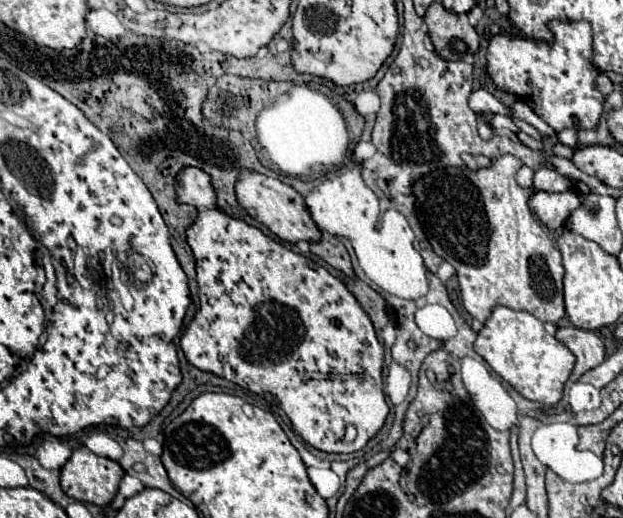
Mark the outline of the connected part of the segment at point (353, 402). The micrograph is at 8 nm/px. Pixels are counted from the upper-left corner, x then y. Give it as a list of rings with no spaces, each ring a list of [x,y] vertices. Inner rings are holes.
[[[183,167],[177,174],[176,178],[176,193],[177,203],[187,203],[187,205],[193,205],[197,209],[197,217],[193,221],[193,225],[187,227],[187,243],[195,255],[195,261],[197,261],[197,285],[199,285],[199,309],[193,317],[193,321],[189,323],[189,327],[185,329],[183,337],[181,337],[181,349],[187,357],[187,361],[201,369],[201,371],[207,371],[207,373],[213,373],[217,377],[223,377],[243,389],[249,389],[257,395],[263,395],[263,393],[271,393],[281,409],[287,413],[287,417],[291,419],[293,423],[293,429],[315,449],[319,451],[325,451],[325,453],[353,453],[353,451],[359,451],[367,445],[367,441],[371,437],[375,437],[375,433],[385,425],[385,419],[389,415],[389,407],[385,403],[385,395],[383,395],[383,377],[381,377],[381,369],[383,369],[383,345],[379,343],[377,335],[375,335],[375,327],[369,319],[369,315],[363,311],[363,307],[357,303],[355,295],[343,285],[343,281],[339,281],[337,277],[333,277],[325,267],[317,265],[315,267],[311,265],[311,261],[305,257],[305,255],[297,255],[289,249],[285,249],[281,243],[277,243],[275,239],[267,237],[261,229],[245,223],[243,219],[233,219],[231,215],[227,215],[223,209],[219,209],[217,205],[217,193],[213,189],[213,183],[211,183],[211,177],[209,173],[205,173],[203,169],[199,167]],[[347,425],[353,425],[357,429],[357,437],[353,443],[343,443],[341,437],[345,433],[345,427]]]

